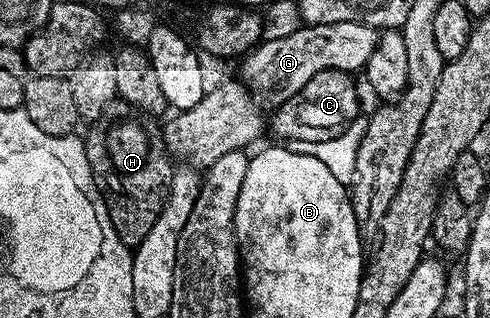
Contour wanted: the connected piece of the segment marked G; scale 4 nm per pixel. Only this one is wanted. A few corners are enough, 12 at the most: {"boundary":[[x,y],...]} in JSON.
{"boundary":[[302,25],[243,58],[251,92],[279,105],[323,71],[363,72],[377,28]]}

